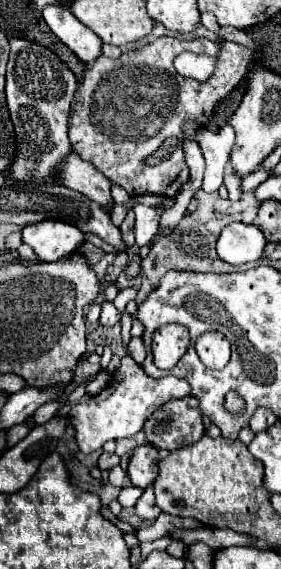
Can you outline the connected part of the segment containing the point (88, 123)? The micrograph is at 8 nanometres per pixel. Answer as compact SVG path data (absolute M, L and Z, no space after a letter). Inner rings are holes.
M158 38L152 44L122 54L116 62L106 56L94 60L70 112L70 142L74 152L92 162L106 178L120 184L130 196L160 194L176 196L180 186L188 182L188 166L184 162L182 140L184 122L194 122L204 128L214 116L214 110L224 102L246 74L252 50L236 42L214 42L208 38ZM178 52L210 52L216 58L216 70L206 82L180 76L174 68ZM166 138L178 138L174 154L158 166L146 166L144 158L160 148Z

